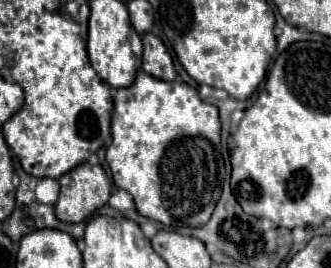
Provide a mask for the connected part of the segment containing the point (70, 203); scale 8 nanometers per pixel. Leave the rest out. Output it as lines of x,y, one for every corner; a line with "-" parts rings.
83,162
59,178
61,192
55,214
63,222
83,222
91,212
107,204
111,182
101,164

